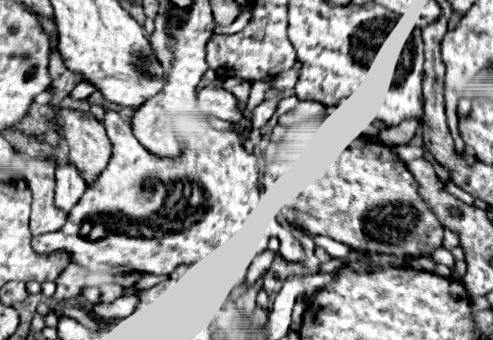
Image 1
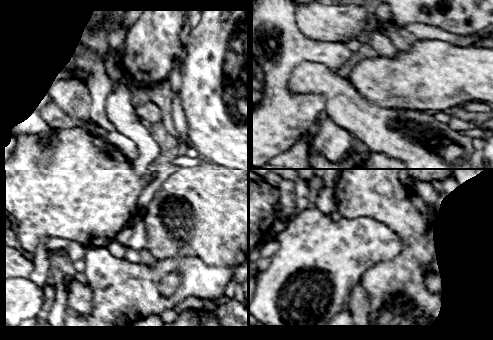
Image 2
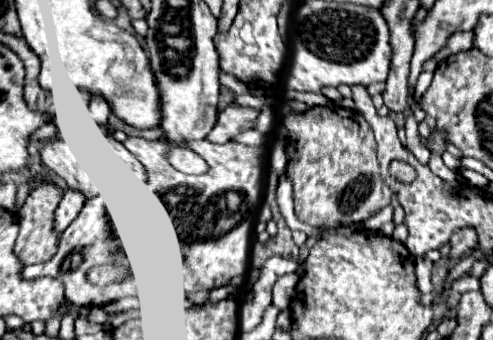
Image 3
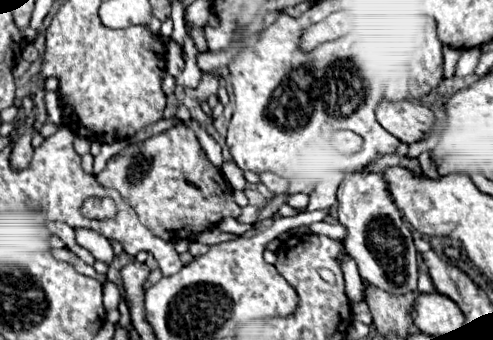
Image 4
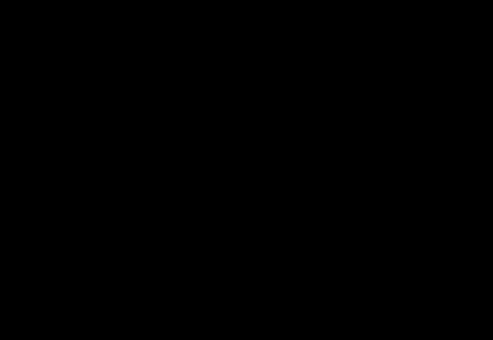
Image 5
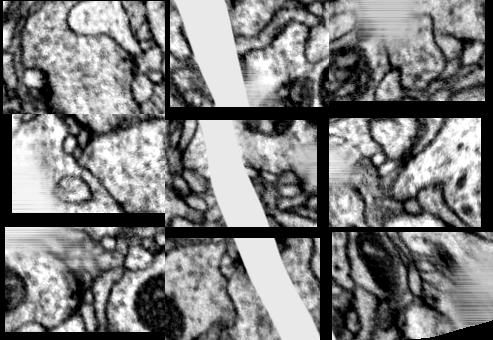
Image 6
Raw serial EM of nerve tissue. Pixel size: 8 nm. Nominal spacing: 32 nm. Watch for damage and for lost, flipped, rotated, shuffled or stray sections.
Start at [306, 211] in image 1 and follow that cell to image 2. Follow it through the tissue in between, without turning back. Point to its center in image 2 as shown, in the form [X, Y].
[218, 207]

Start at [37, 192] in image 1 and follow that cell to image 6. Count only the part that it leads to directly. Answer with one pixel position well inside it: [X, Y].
[414, 54]

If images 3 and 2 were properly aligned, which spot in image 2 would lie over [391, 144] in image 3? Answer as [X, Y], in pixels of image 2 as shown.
[200, 285]

